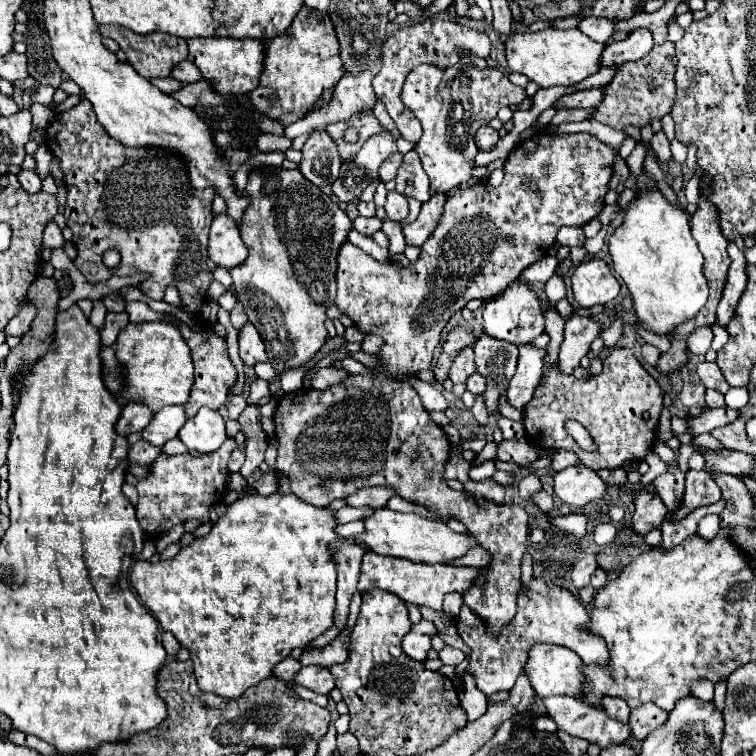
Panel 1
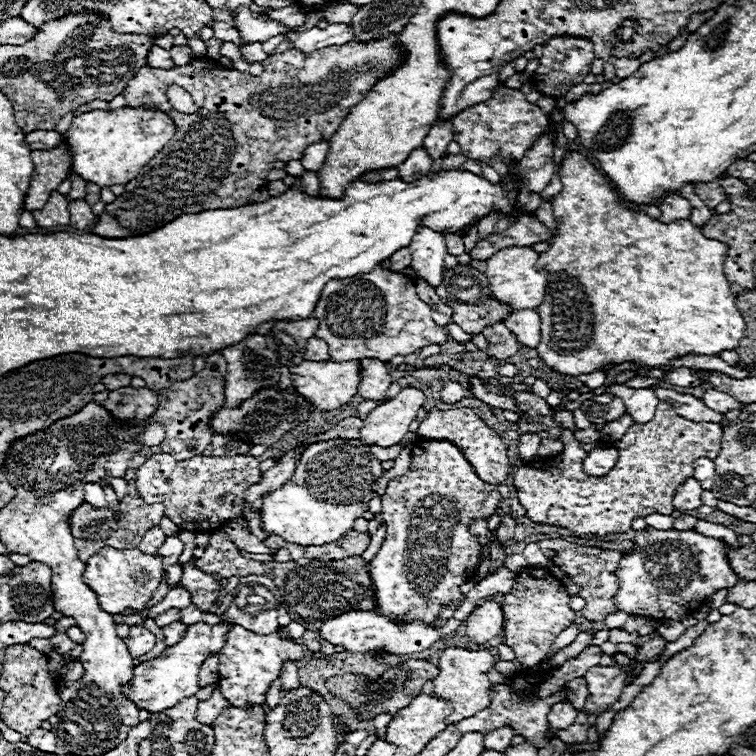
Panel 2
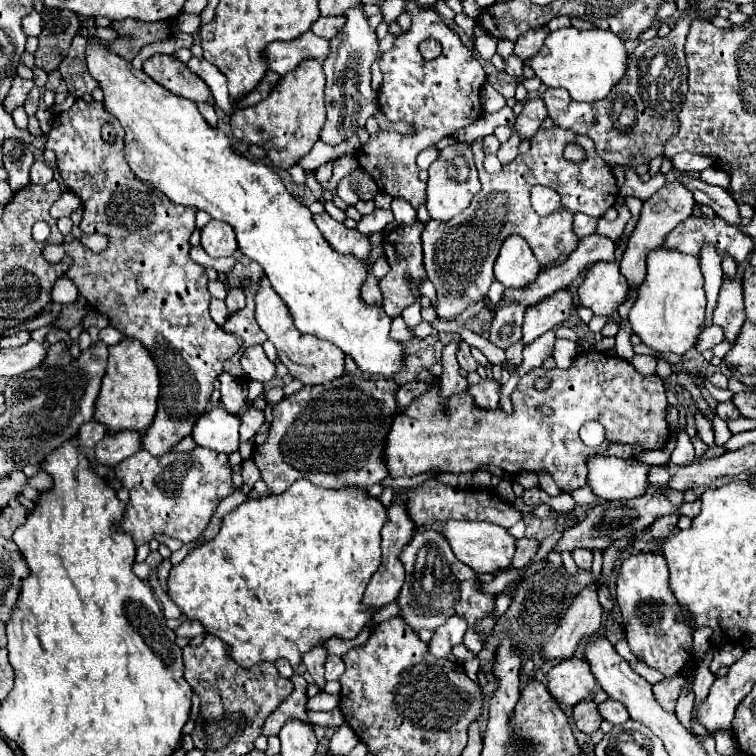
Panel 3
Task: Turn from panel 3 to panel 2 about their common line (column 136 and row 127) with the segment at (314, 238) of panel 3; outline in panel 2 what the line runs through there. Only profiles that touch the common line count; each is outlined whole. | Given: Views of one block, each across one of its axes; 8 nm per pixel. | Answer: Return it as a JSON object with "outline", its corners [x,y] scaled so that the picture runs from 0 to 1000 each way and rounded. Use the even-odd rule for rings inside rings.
{"outline":[[[164,140],[156,146],[122,146],[106,151],[87,175],[87,185],[98,201],[95,228],[106,230],[114,241],[127,241],[130,246],[167,243],[222,190],[230,175],[230,159],[214,146]]]}

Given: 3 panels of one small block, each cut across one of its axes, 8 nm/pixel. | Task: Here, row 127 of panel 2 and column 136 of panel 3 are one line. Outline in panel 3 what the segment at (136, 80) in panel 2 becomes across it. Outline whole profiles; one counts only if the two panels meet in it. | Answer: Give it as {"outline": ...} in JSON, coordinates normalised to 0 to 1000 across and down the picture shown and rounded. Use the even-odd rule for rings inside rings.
{"outline":[[[103,130],[93,146],[74,151],[69,172],[61,183],[61,196],[74,201],[77,228],[90,251],[103,257],[111,265],[111,288],[106,294],[108,307],[135,307],[146,312],[146,323],[138,333],[127,336],[114,328],[108,320],[98,317],[90,323],[90,336],[98,349],[90,354],[90,368],[101,376],[106,389],[119,399],[122,407],[140,415],[146,431],[161,439],[164,447],[185,450],[193,463],[201,468],[209,492],[212,492],[212,524],[209,524],[209,545],[204,558],[196,563],[190,577],[185,579],[188,595],[196,595],[201,603],[222,601],[241,579],[251,577],[262,553],[278,537],[278,524],[283,516],[283,503],[294,495],[296,479],[312,468],[320,458],[320,447],[312,442],[296,439],[278,415],[278,386],[272,381],[275,365],[270,354],[251,344],[251,312],[257,307],[257,286],[259,275],[235,272],[228,265],[217,262],[212,251],[196,246],[180,230],[175,230],[167,209],[164,209],[164,172],[153,153],[148,153],[138,138],[122,135],[114,138]],[[146,161],[153,169],[151,190],[140,190],[132,180],[132,169]]]}

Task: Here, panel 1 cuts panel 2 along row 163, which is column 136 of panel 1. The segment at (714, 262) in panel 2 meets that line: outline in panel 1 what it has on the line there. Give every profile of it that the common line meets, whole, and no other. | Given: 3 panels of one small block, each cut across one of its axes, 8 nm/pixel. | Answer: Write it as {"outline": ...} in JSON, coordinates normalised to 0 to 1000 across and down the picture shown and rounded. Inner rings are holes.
{"outline":[[[323,653],[299,672],[299,680],[267,717],[257,714],[228,741],[206,746],[183,741],[175,749],[172,770],[190,802],[206,815],[212,831],[228,836],[251,860],[265,913],[315,923],[325,910],[354,897],[360,884],[384,868],[389,857],[405,857],[439,831],[444,743],[434,722],[450,714],[444,696],[442,675],[413,669],[392,659],[392,653]]]}

